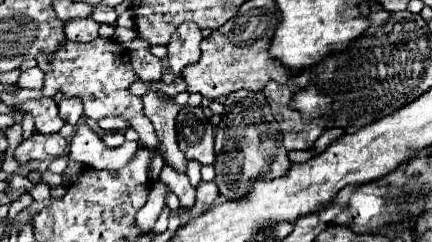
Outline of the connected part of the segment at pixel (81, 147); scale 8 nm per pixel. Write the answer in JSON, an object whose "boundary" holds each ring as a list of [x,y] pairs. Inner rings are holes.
{"boundary":[[[77,126],[75,136],[71,138],[69,158],[97,170],[119,170],[131,162],[135,148],[137,142],[125,142],[119,148],[107,148],[91,128]]]}

